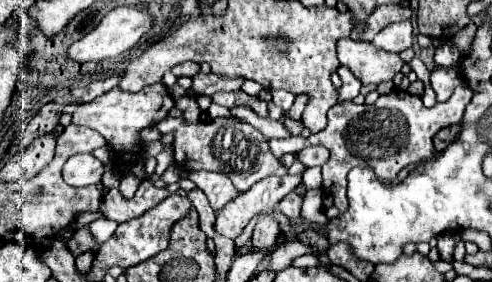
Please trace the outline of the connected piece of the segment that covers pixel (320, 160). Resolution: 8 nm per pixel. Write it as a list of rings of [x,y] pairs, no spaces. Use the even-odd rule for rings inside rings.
[[[308,146],[308,148],[300,150],[300,152],[296,154],[296,158],[298,158],[306,168],[310,168],[310,166],[322,166],[322,164],[330,158],[330,152],[328,152],[324,146]]]

